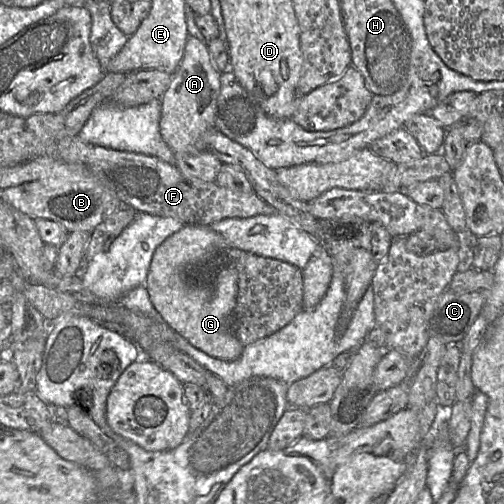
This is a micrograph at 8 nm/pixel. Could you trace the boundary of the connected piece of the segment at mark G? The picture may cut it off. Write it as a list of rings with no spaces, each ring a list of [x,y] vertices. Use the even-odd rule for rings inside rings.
[[[185,224],[156,249],[145,281],[153,306],[167,324],[200,351],[224,361],[237,360],[244,350],[234,334],[238,275],[228,264],[230,248],[210,226]],[[194,267],[201,270],[196,281],[188,276]]]

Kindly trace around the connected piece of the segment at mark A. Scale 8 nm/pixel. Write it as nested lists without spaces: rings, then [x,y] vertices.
[[[188,36],[184,56],[161,99],[160,133],[173,153],[204,150],[202,136],[214,127],[221,73],[212,63],[207,43]]]

